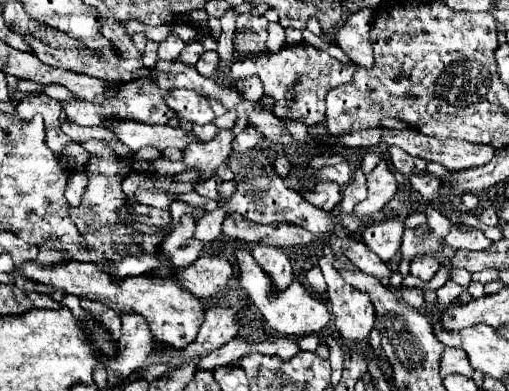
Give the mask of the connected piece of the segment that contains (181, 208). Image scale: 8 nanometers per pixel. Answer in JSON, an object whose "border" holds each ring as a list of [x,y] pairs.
{"border":[[[178,200],[178,202],[174,202],[172,206],[170,206],[170,212],[172,212],[172,218],[174,218],[174,226],[178,226],[178,222],[180,222],[180,218],[186,214],[186,212],[192,212],[194,216],[202,216],[202,212],[200,210],[196,210],[196,208],[192,208],[190,204],[186,204],[186,202],[182,202],[182,200]]]}

